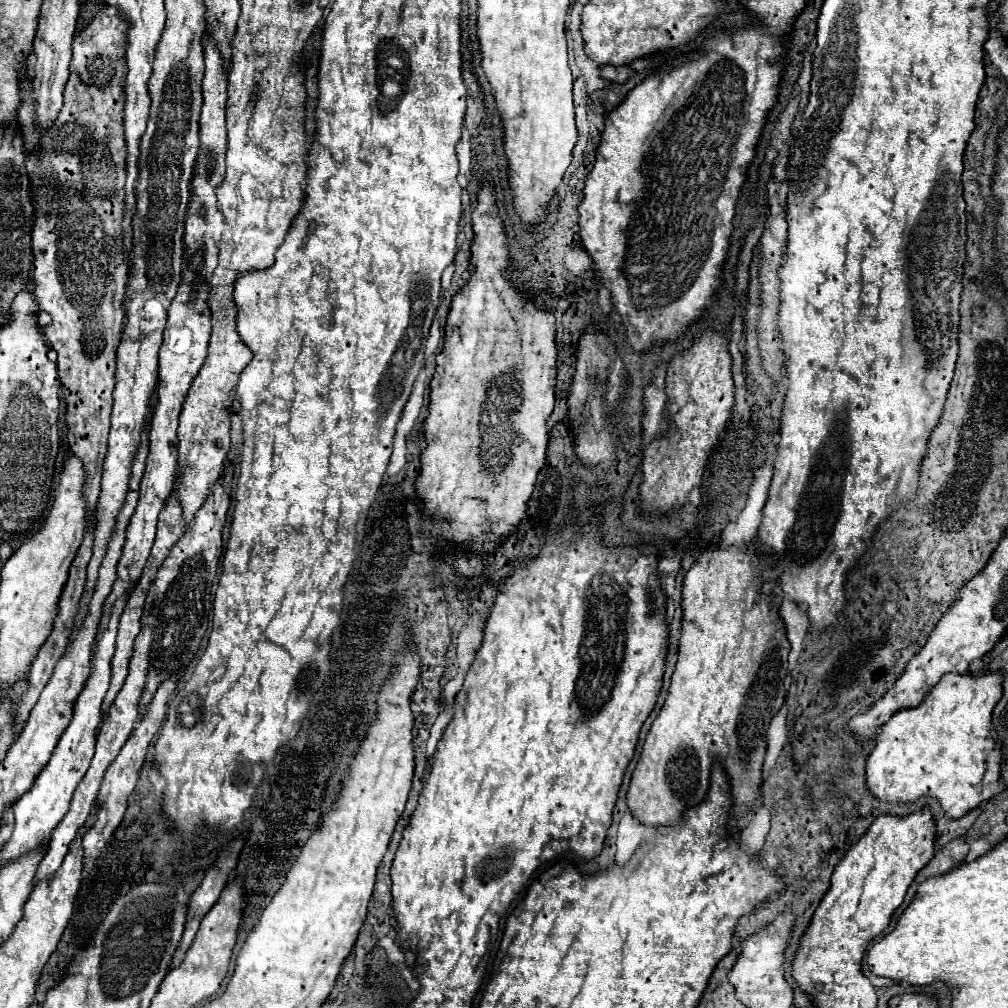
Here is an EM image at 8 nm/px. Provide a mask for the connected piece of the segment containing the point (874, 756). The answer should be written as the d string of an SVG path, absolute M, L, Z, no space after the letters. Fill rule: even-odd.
M946 674L946 678L942 678L942 682L938 682L938 686L934 686L934 690L930 690L926 700L918 708L900 710L882 726L882 732L876 738L876 748L870 752L870 756L866 760L866 786L868 786L870 794L874 798L878 798L880 802L890 802L890 804L910 804L910 802L916 802L918 798L928 798L928 796L938 798L938 804L942 806L944 814L952 820L962 818L964 814L968 814L970 810L974 810L982 802L996 796L1004 788L1000 782L1000 762L1002 762L1000 742L998 742L998 736L992 738L992 710L1000 698L1002 698L1002 676L1000 674L984 674L980 678L974 678L970 674L964 674L964 676L962 674Z

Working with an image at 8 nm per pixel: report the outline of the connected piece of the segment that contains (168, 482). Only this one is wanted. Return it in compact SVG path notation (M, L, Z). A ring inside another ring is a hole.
M182 274L182 284L178 288L178 294L168 310L168 322L164 330L164 344L160 348L160 370L158 370L158 404L154 408L152 420L150 420L150 452L146 458L146 470L140 482L140 500L136 506L136 512L130 518L128 530L126 530L126 544L122 550L122 558L118 562L118 578L112 586L110 596L104 602L104 614L98 626L96 640L106 630L114 602L122 596L128 596L132 588L136 586L138 578L142 576L142 566L148 560L154 534L156 534L156 522L160 510L166 506L166 498L172 494L174 488L174 462L178 454L178 416L182 410L182 402L186 400L186 392L196 378L198 370L204 364L208 338L210 338L210 308L208 308L208 294L202 294L198 302L190 302L190 282L194 282L194 274Z

